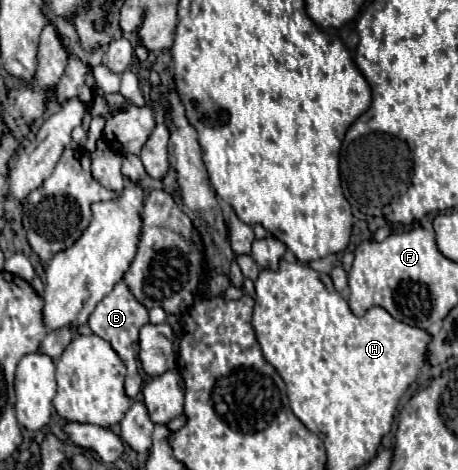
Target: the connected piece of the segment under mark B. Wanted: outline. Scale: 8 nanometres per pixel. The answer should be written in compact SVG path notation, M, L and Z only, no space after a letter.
M121 280L91 312L89 316L89 328L101 336L103 340L107 340L113 350L123 358L125 366L127 366L127 378L125 378L125 392L129 398L135 398L141 392L143 386L143 370L141 370L141 362L139 362L139 328L145 326L149 322L149 312L143 304L139 304L135 300L135 296L131 294L129 286Z

